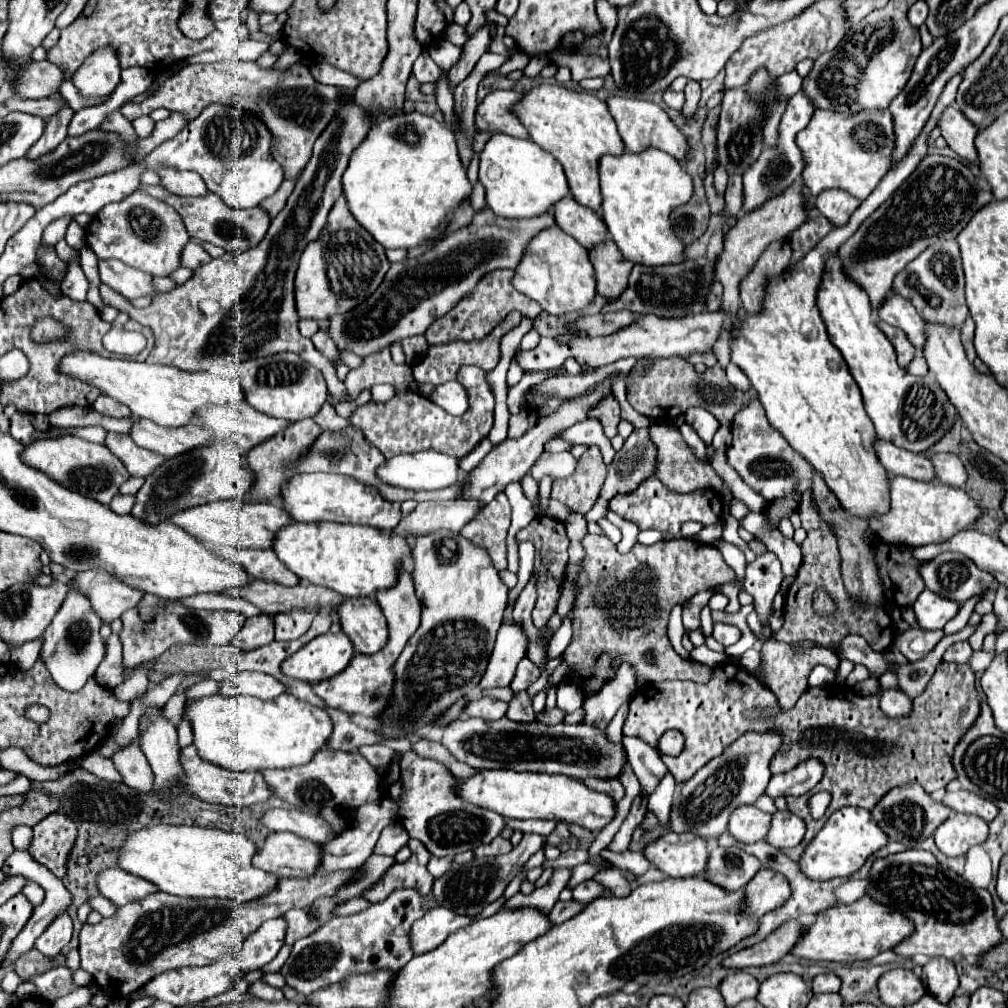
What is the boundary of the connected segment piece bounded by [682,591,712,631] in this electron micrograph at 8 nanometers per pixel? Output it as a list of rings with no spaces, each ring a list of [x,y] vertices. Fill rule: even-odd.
[[[700,591],[692,599],[688,599],[682,605],[682,619],[684,619],[684,629],[694,631],[700,629],[700,611],[706,607],[708,599],[712,597],[712,591]]]

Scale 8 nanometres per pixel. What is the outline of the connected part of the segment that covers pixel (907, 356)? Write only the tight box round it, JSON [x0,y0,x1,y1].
[878,321,916,367]

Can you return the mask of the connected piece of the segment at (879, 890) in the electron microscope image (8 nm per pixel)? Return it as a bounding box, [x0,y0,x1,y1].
[866,849,1002,959]

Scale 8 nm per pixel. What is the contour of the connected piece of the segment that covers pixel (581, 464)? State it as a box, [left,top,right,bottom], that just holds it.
[552,445,606,511]

